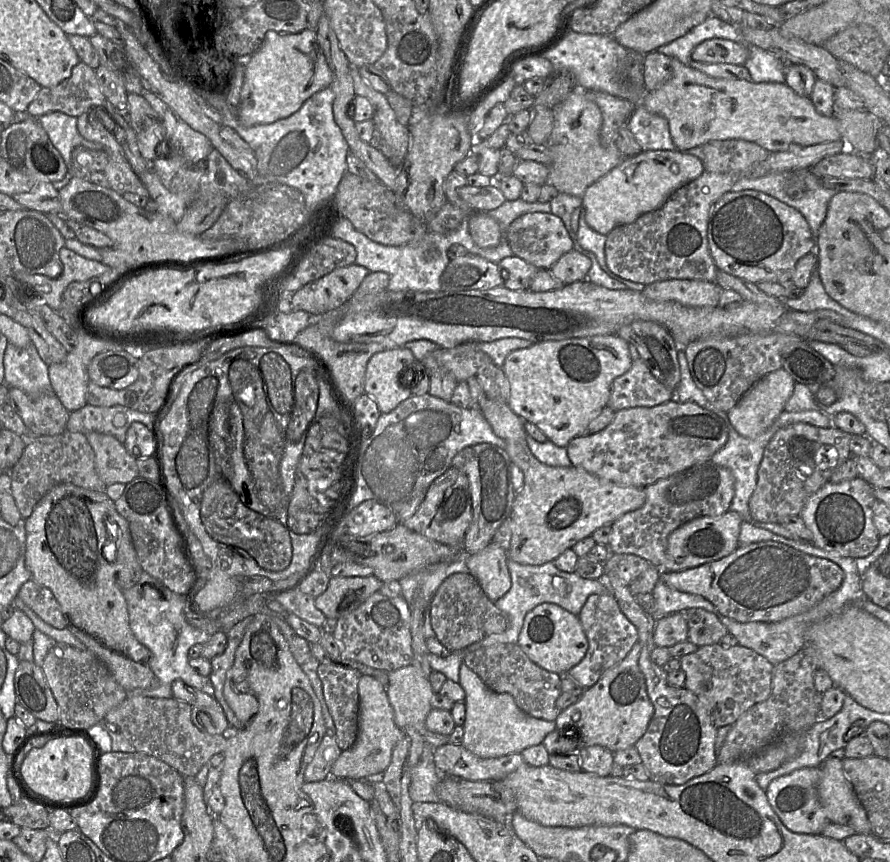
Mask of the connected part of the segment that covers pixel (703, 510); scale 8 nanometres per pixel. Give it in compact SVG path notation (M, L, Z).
M710 460L644 487L644 505L613 522L608 548L612 554L633 554L663 569L671 533L693 519L718 517L729 511L734 497L734 481L729 469Z

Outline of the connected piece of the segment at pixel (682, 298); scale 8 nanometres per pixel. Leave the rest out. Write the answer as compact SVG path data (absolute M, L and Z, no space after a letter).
M671 279L646 285L642 293L653 301L672 301L691 307L716 307L722 290L716 282Z

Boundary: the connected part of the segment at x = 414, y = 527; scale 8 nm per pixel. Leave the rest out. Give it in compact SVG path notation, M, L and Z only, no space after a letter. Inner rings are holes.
M450 467L446 472L436 478L429 486L425 498L417 511L404 522L399 523L407 529L416 532L428 539L447 546L460 546L472 522L472 501L467 476L460 470Z

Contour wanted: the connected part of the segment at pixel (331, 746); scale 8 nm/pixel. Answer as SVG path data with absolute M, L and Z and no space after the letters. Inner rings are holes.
M320 703L326 727L326 733L312 761L306 767L304 779L306 782L323 781L330 777L331 769L343 750L338 746L333 718L326 703Z

